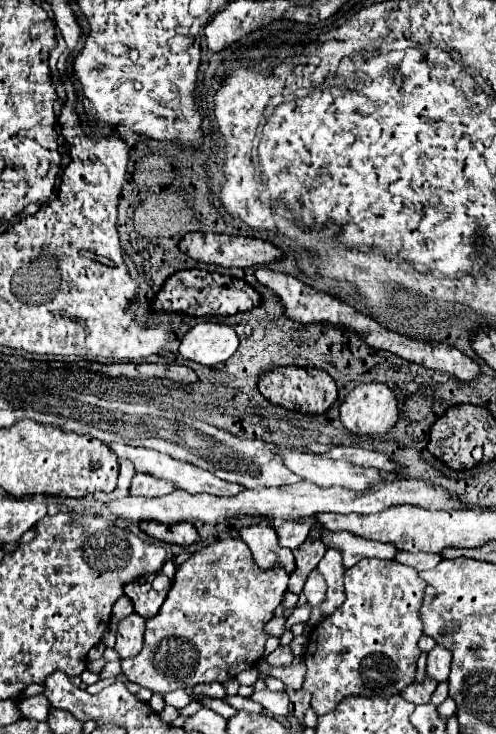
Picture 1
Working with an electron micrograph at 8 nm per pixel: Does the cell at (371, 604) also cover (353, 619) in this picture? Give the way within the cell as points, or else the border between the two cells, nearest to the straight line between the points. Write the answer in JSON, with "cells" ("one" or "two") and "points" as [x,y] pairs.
{"cells":"one","points":[[354,624]]}

